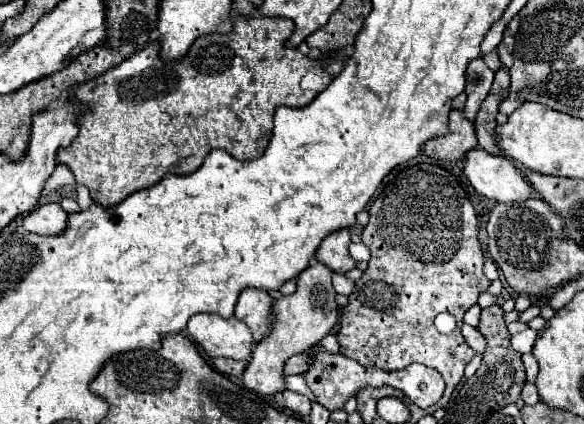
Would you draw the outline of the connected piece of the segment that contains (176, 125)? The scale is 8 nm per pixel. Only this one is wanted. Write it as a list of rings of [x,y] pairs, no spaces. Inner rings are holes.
[[[233,18],[233,30],[227,36],[201,36],[189,48],[185,60],[163,64],[153,56],[151,44],[129,56],[119,66],[105,74],[83,82],[75,90],[75,98],[91,104],[91,110],[79,120],[79,134],[69,148],[59,148],[57,160],[71,168],[77,184],[89,188],[91,198],[111,206],[125,200],[129,194],[155,186],[165,174],[193,174],[209,154],[209,148],[227,150],[237,160],[259,158],[271,138],[273,114],[277,106],[301,108],[309,104],[317,92],[303,90],[301,78],[313,70],[331,82],[331,74],[319,60],[311,60],[299,48],[285,46],[293,22],[289,18]]]

